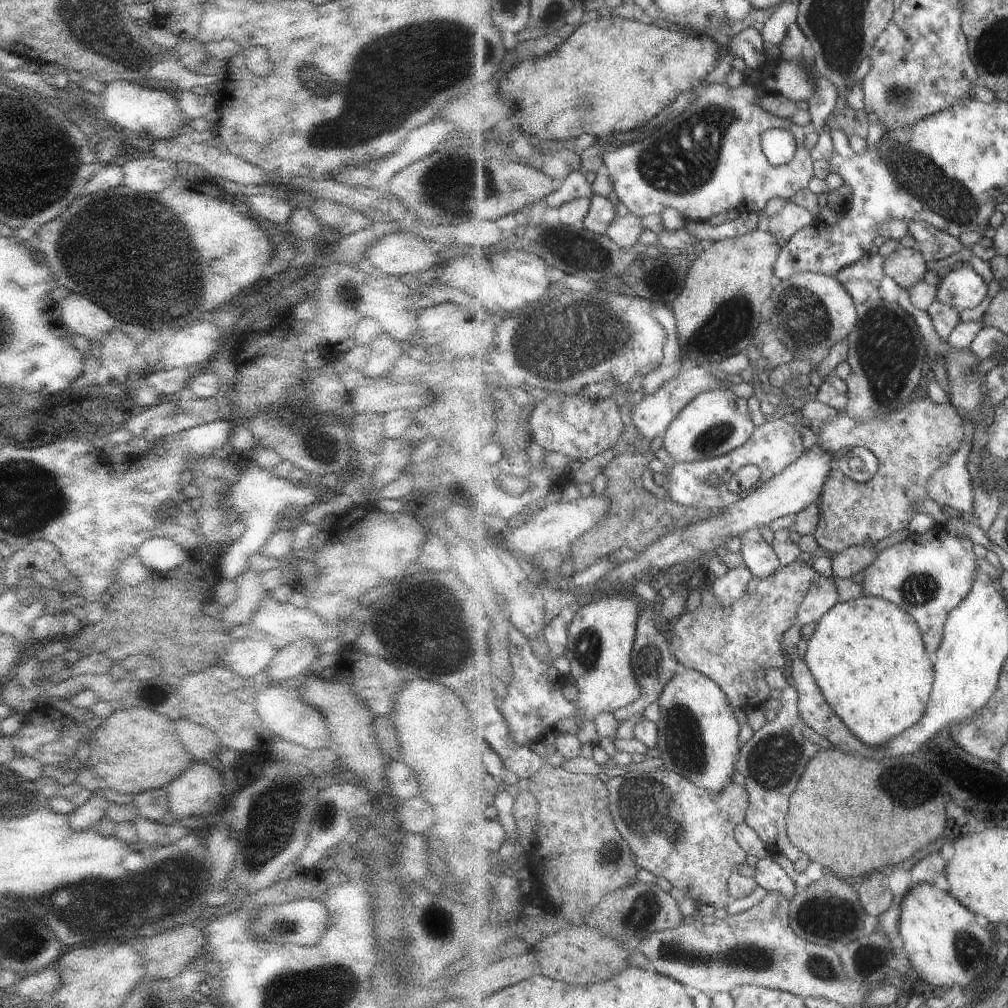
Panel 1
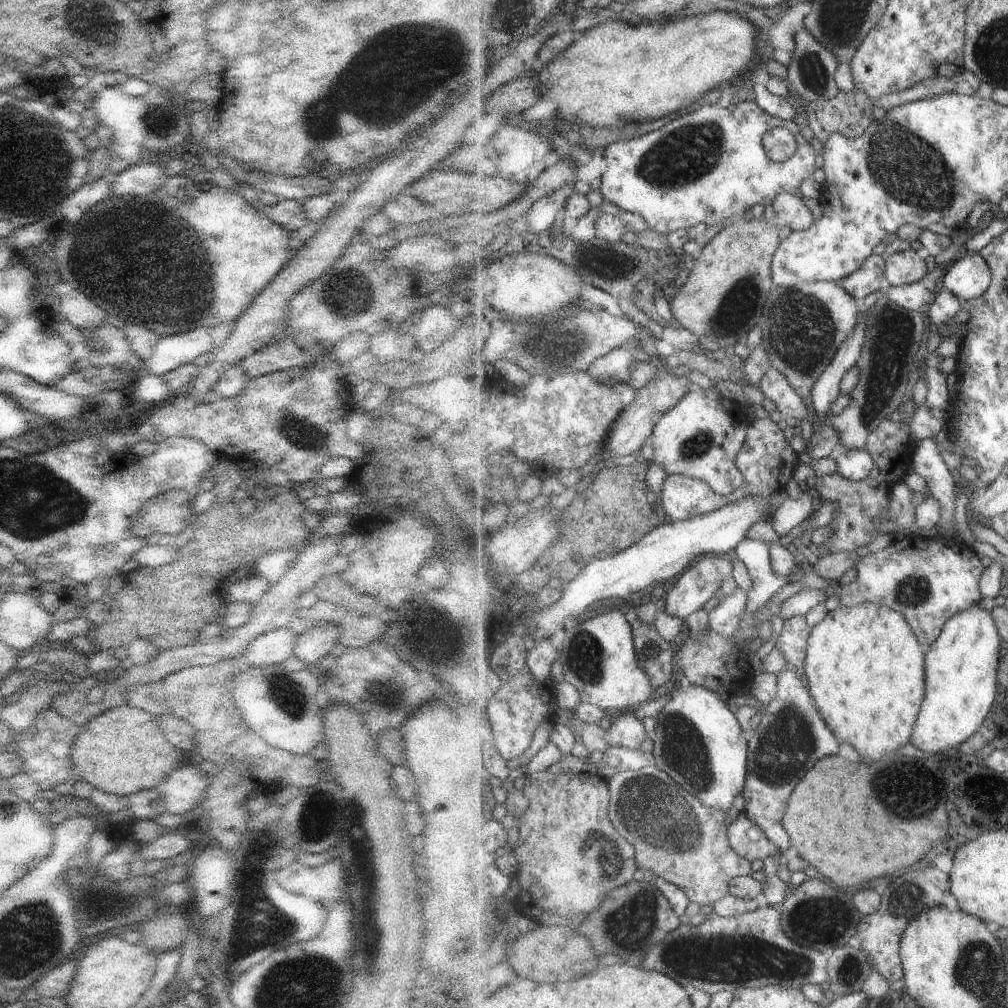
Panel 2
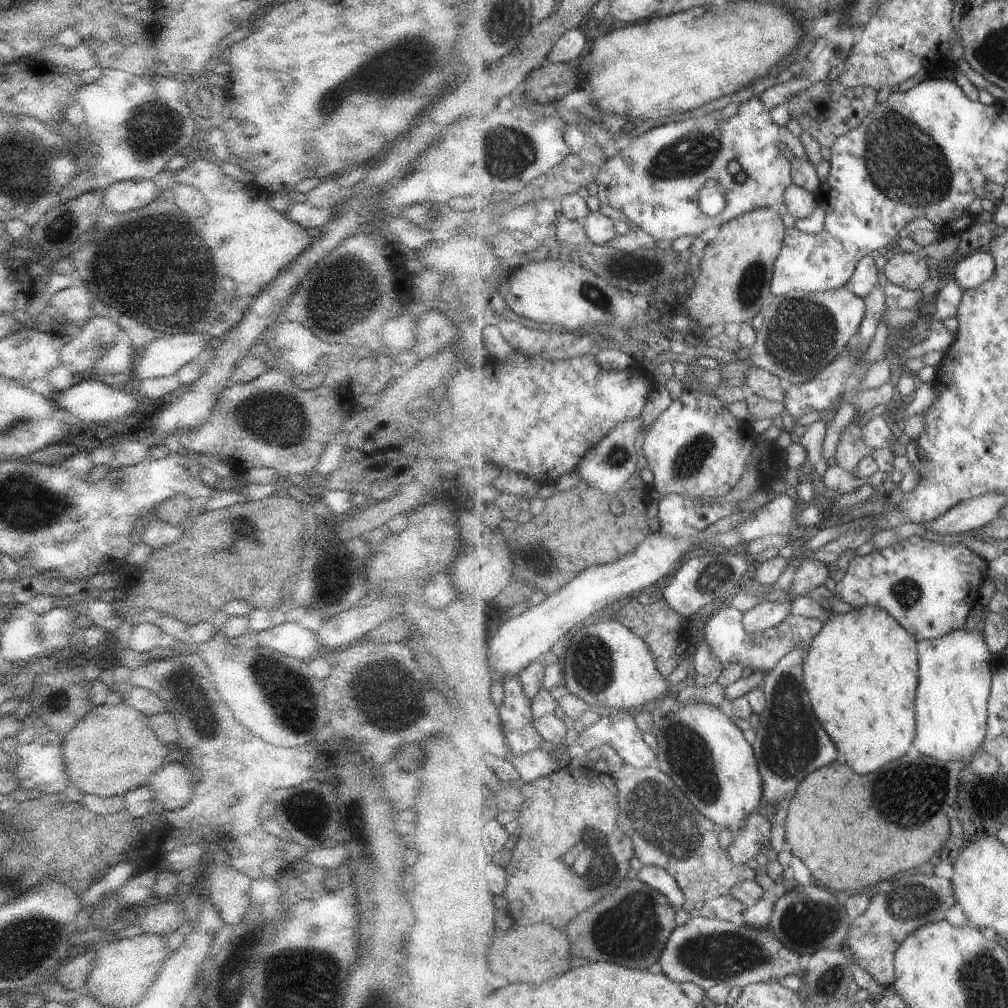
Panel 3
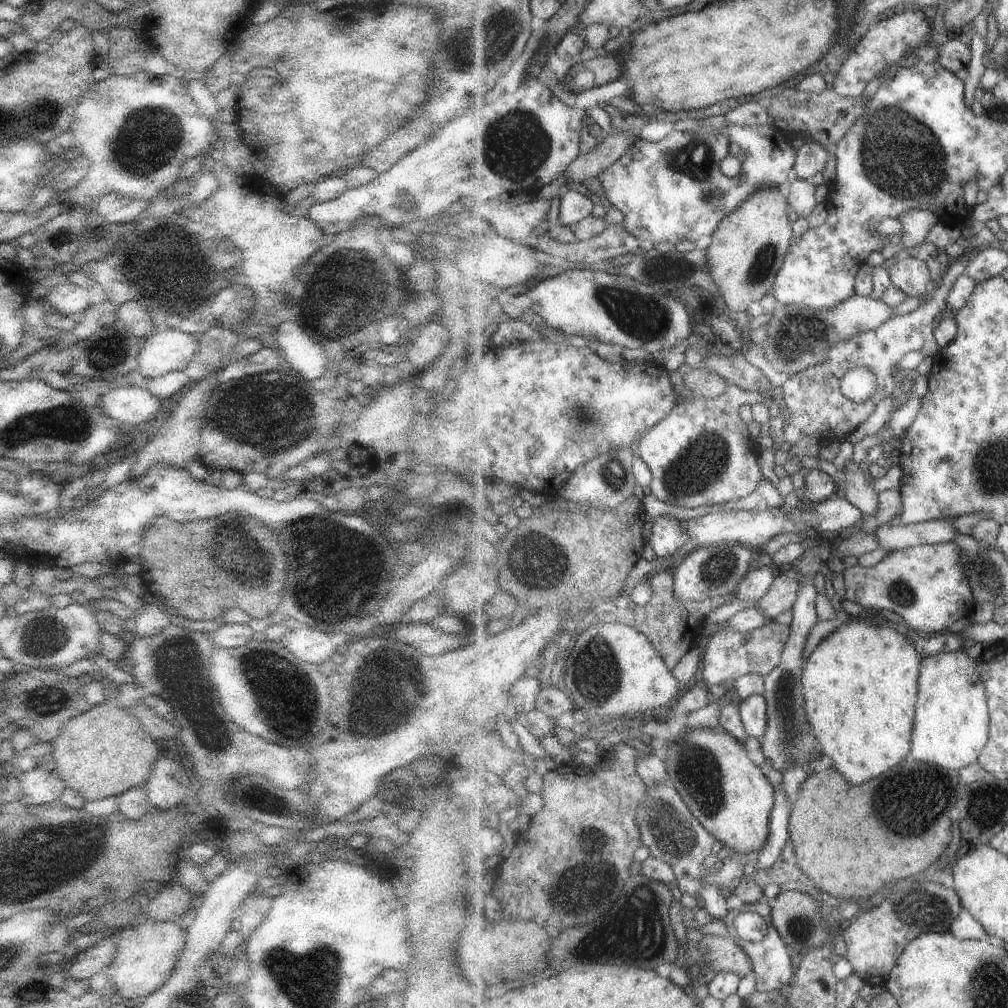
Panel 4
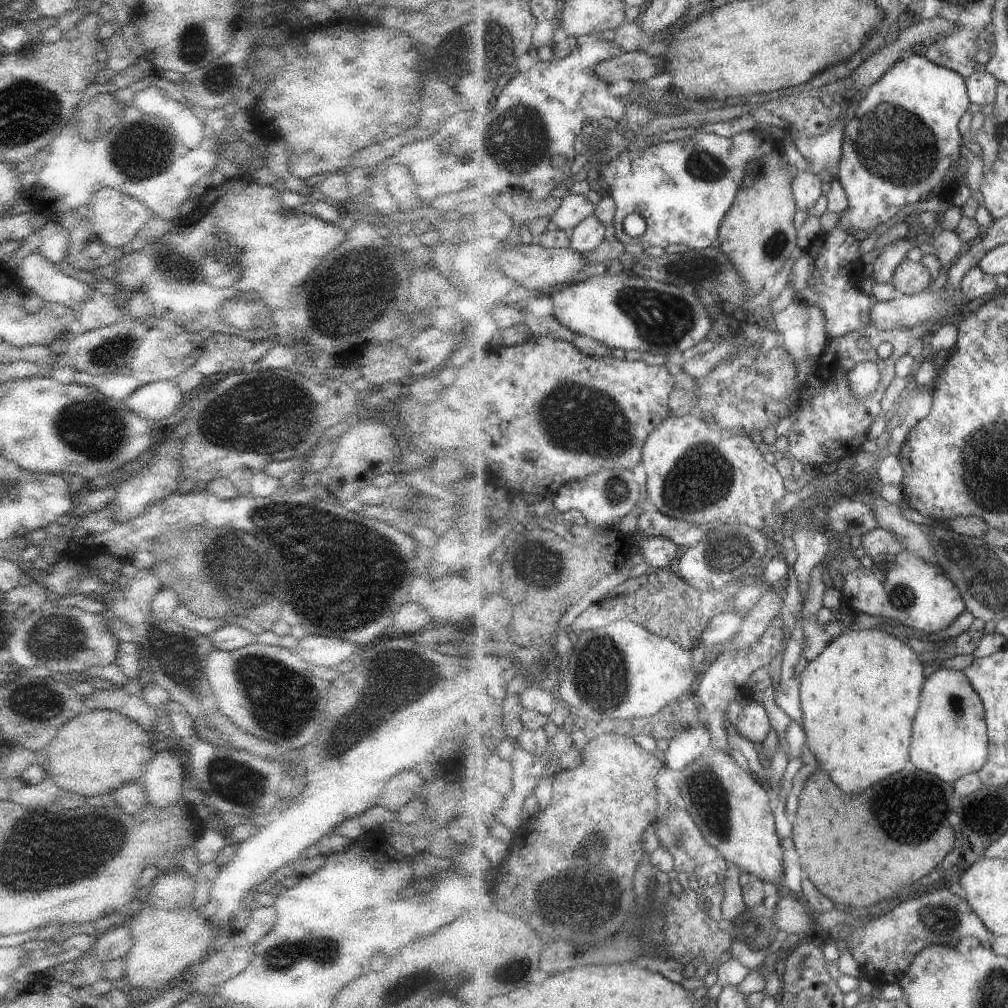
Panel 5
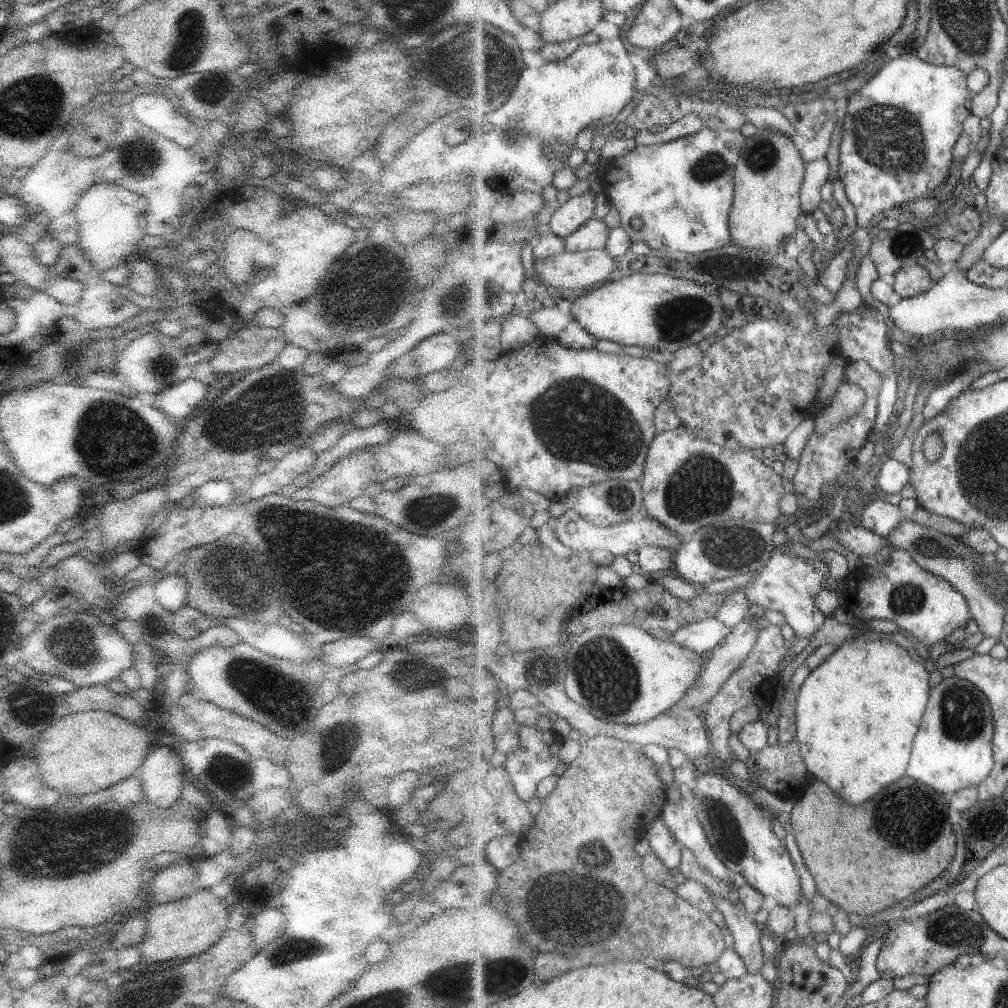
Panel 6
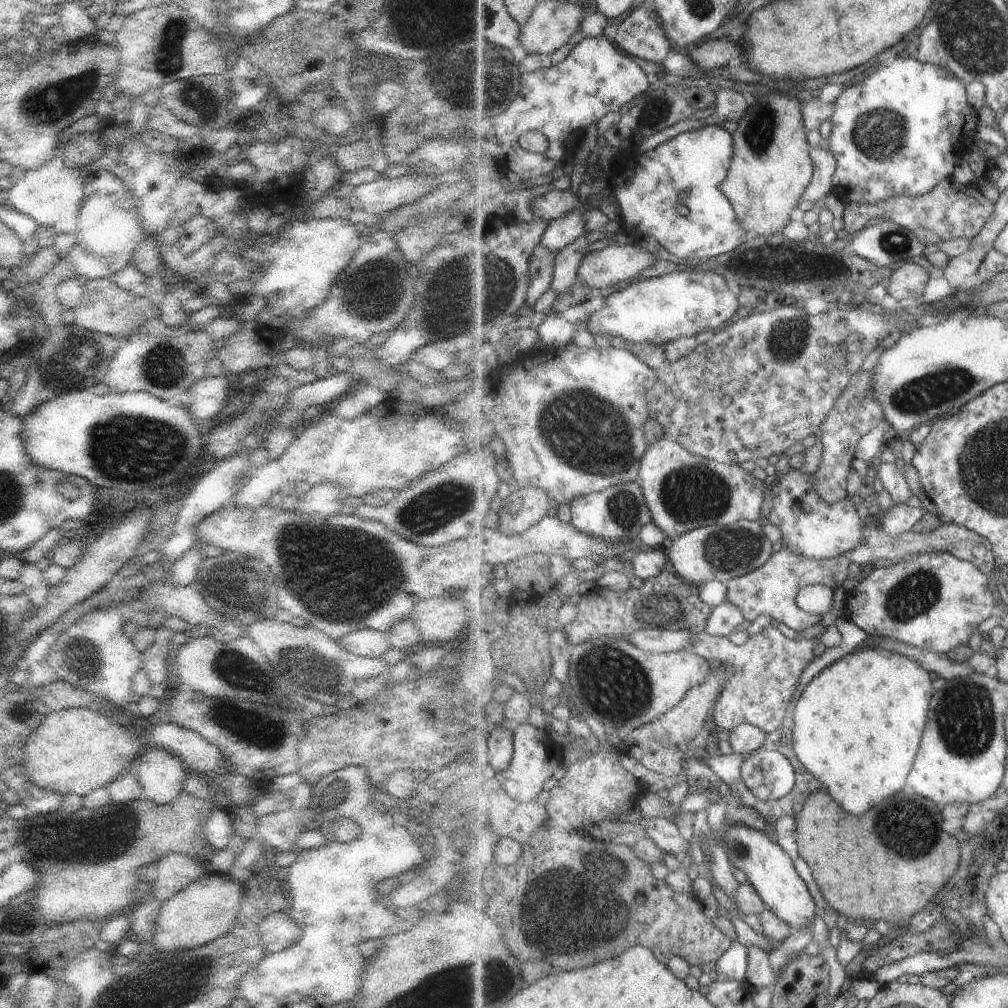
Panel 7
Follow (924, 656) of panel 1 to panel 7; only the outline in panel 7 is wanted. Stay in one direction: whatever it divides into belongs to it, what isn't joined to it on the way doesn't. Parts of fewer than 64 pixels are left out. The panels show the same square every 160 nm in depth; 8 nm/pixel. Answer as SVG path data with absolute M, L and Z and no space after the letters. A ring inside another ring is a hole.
M867 648L855 650L855 652L843 656L841 660L831 664L826 670L823 670L811 683L801 698L797 701L794 712L794 728L793 732L793 746L801 764L811 773L815 778L818 778L830 795L847 811L851 814L863 814L869 808L873 808L875 804L879 804L881 800L901 792L906 787L911 769L913 768L917 753L920 749L920 742L922 736L925 734L927 722L929 720L929 710L933 697L933 680L929 678L929 670L921 664L903 656L903 654L895 654L889 650L881 650L881 648Z

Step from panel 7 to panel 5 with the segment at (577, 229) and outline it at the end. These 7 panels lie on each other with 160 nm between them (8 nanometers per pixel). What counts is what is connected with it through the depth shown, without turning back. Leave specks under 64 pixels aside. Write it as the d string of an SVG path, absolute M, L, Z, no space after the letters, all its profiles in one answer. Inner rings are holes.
M568 194L561 203L559 210L550 218L552 227L572 232L574 228L594 214L595 204L587 195Z

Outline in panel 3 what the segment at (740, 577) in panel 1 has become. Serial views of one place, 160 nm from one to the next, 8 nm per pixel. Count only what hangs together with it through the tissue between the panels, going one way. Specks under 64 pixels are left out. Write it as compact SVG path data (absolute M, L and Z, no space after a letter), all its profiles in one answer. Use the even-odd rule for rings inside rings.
M735 607L720 608L701 626L704 639L710 644L712 653L722 669L727 666L735 668L735 662L739 662L743 667L750 666L753 671L769 672L797 647L808 649L824 625L824 617L812 618L790 614L782 623L764 631L760 637L751 641L747 638L748 632L742 623L743 615Z

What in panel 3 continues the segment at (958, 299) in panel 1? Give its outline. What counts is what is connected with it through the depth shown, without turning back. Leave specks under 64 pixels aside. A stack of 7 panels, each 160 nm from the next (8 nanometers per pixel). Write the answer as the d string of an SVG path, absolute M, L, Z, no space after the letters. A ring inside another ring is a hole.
M974 250L956 264L953 271L953 280L966 291L985 284L994 276L996 264L994 256L988 252Z

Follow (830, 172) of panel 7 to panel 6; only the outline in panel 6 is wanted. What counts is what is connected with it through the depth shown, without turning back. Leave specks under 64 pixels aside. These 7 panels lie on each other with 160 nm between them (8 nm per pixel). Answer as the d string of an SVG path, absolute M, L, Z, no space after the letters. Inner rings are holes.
M825 157L806 164L804 181L800 190L800 199L805 213L811 214L813 210L819 208L823 184L829 178L829 170L831 166Z

